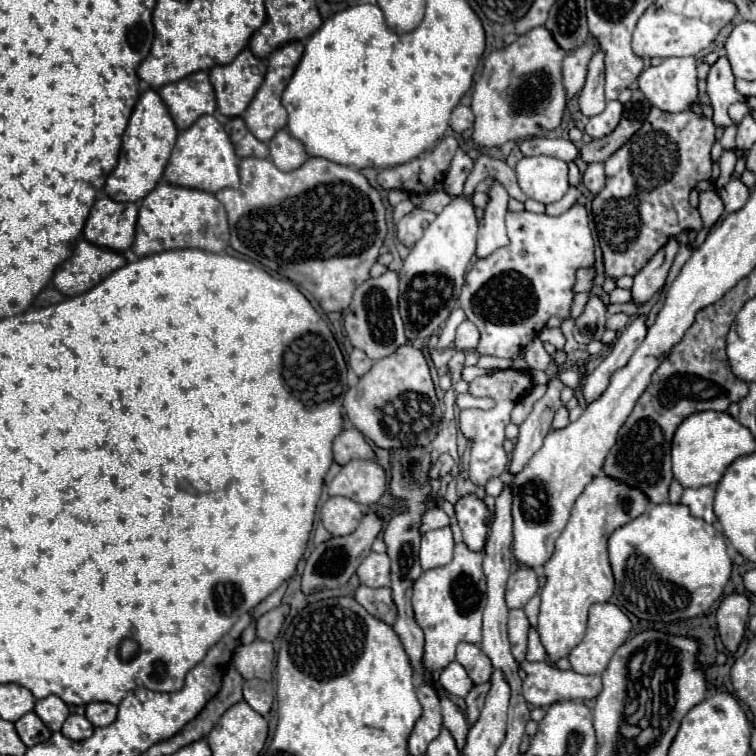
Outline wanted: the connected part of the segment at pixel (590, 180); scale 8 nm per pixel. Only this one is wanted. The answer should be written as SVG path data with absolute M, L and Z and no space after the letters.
M589 164L585 174L583 174L583 184L589 192L597 194L603 186L605 186L605 172L603 172L603 164Z

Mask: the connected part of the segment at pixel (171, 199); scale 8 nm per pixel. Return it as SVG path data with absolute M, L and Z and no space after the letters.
M159 182L139 202L137 232L131 250L139 258L173 248L201 248L211 252L223 252L227 248L227 234L227 214L215 194Z

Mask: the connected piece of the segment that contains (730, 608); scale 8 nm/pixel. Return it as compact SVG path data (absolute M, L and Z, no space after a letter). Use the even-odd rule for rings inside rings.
M729 594L721 600L717 608L717 628L723 644L735 652L745 634L745 624L749 618L749 600L745 594Z

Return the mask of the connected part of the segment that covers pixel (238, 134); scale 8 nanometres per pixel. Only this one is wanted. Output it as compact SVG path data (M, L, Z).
M235 116L235 118L229 118L227 124L225 124L225 130L235 146L235 152L237 156L257 156L257 158L267 158L269 156L269 148L265 142L257 140L245 126L245 122Z

